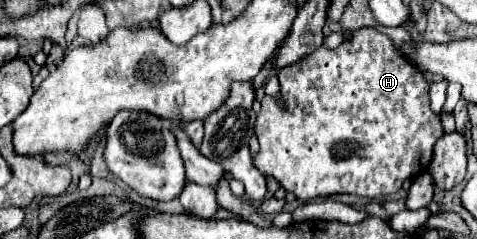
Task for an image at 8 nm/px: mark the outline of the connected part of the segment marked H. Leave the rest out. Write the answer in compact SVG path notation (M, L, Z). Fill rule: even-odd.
M372 27L356 29L352 39L336 49L320 47L300 61L282 67L278 81L280 95L265 96L261 101L256 121L260 151L254 165L304 203L336 193L360 197L396 193L406 179L416 179L428 169L434 143L444 135L440 115L430 107L430 81L396 49L392 39Z

